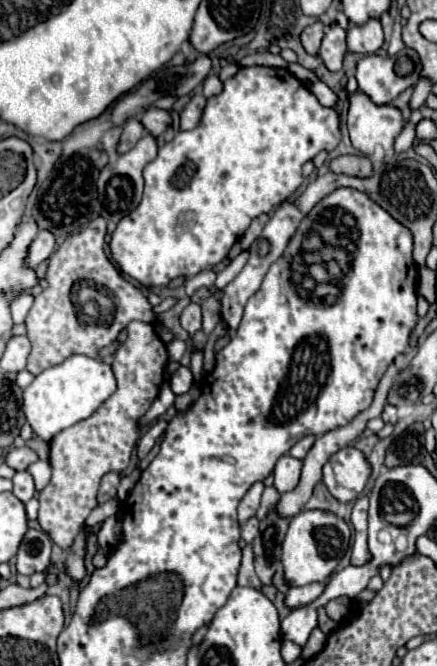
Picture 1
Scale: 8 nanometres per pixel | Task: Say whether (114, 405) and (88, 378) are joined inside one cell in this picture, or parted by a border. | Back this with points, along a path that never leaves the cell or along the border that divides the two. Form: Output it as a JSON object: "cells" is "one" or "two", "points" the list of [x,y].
{"cells":"two","points":[[50,443],[59,432],[70,428],[81,420],[85,420],[85,418],[89,418],[115,392],[117,381],[110,362]]}

